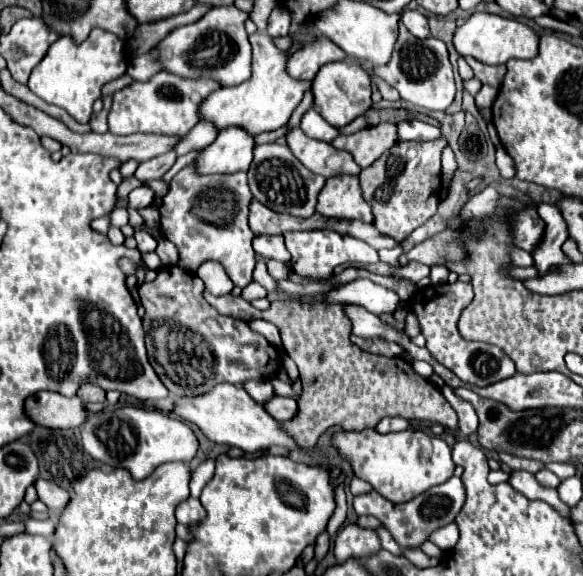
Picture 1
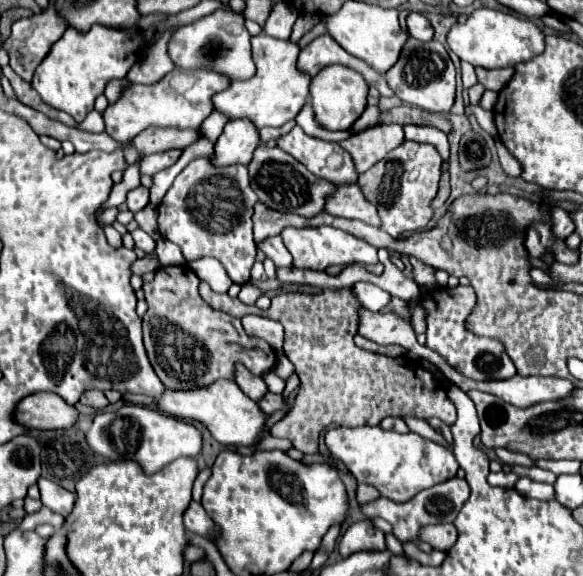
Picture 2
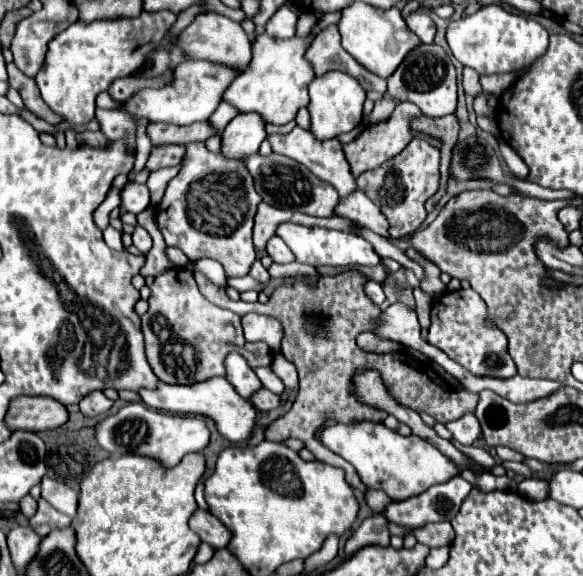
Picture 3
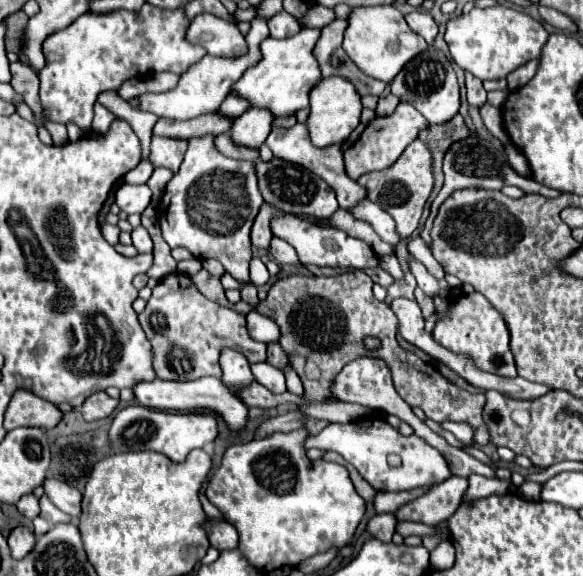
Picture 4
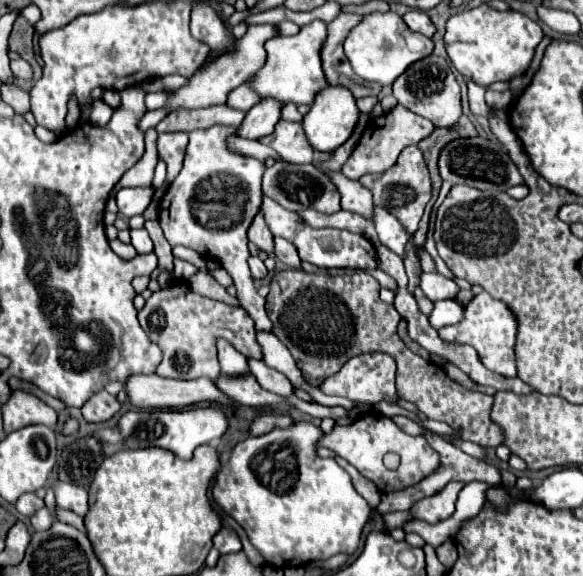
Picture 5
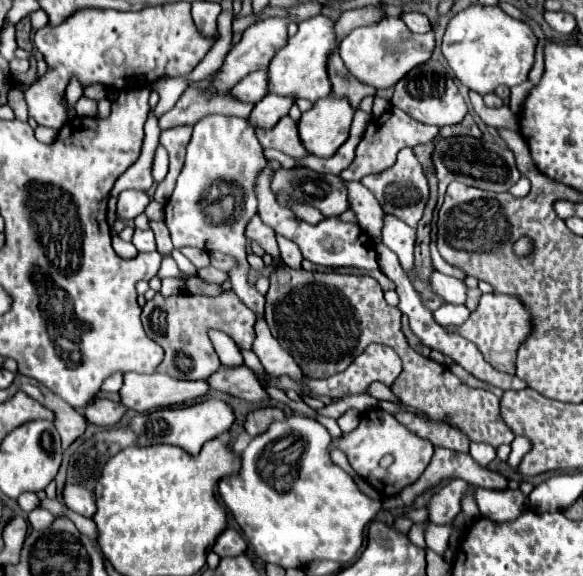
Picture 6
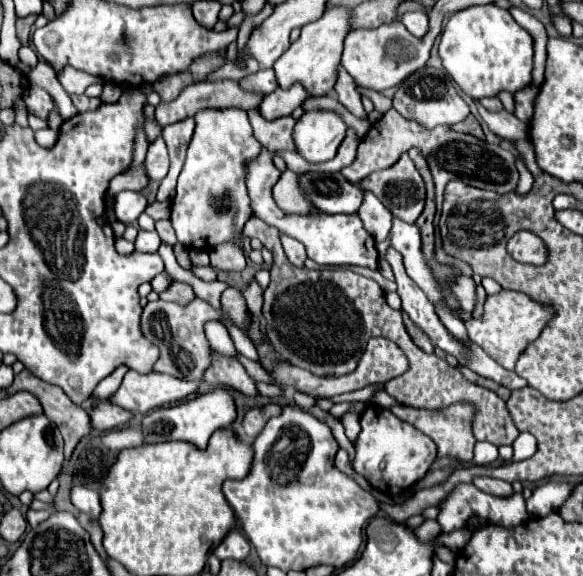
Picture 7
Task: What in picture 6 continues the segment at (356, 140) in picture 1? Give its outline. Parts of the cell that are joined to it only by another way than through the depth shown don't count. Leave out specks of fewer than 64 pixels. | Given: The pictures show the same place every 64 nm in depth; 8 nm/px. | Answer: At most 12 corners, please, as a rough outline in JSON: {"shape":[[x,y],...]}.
{"shape":[[400,108],[372,118],[342,180],[384,172],[440,128]]}

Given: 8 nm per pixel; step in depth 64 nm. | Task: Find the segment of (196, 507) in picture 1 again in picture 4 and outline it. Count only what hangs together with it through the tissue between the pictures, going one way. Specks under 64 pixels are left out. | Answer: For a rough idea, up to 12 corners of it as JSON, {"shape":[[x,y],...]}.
{"shape":[[206,518],[202,528],[216,550],[236,548],[238,532],[228,522]]}

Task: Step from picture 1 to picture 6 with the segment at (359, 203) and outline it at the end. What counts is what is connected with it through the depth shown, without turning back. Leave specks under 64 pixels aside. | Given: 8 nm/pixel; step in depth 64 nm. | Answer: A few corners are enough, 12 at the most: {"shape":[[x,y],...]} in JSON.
{"shape":[[384,214],[382,244],[406,272],[414,266],[416,230]]}

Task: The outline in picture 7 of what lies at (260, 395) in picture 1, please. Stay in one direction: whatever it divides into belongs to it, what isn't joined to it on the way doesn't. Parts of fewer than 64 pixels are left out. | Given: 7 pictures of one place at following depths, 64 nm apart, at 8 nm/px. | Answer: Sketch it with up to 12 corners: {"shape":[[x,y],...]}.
{"shape":[[224,324],[204,326],[210,346],[220,356],[238,356]]}

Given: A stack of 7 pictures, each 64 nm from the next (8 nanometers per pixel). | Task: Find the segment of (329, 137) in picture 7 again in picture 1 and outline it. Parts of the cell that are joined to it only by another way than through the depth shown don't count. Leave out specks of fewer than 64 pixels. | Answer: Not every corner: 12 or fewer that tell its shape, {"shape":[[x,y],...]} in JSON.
{"shape":[[352,56],[312,82],[314,104],[340,128],[372,106],[372,76]]}

